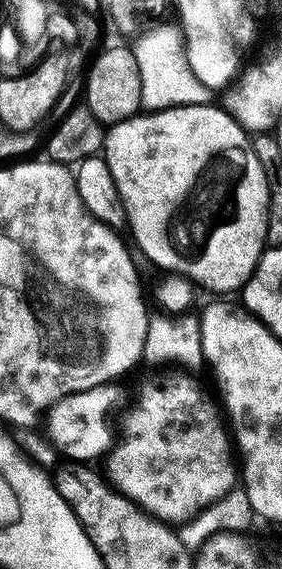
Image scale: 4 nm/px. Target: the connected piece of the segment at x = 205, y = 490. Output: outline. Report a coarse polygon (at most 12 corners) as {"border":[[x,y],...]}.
{"border":[[189,375],[137,391],[107,479],[181,525],[234,490],[220,406]]}

